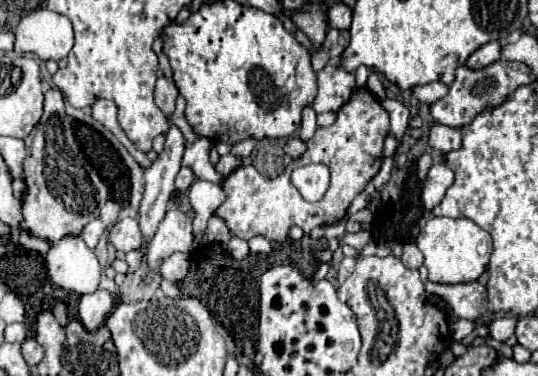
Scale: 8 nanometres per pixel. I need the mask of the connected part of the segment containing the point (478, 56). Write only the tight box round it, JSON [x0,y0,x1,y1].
[466,41,502,69]

